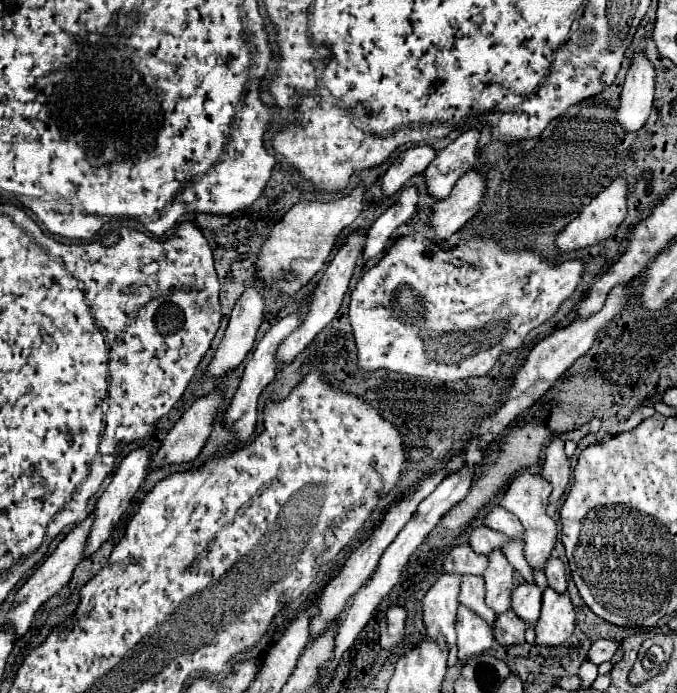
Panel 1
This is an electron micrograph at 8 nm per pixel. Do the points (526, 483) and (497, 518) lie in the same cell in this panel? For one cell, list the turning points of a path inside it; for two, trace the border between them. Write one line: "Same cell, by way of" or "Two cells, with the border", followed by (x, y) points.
Two cells, with the border (500, 505), (505, 510), (515, 514), (521, 521), (523, 525), (522, 539)

